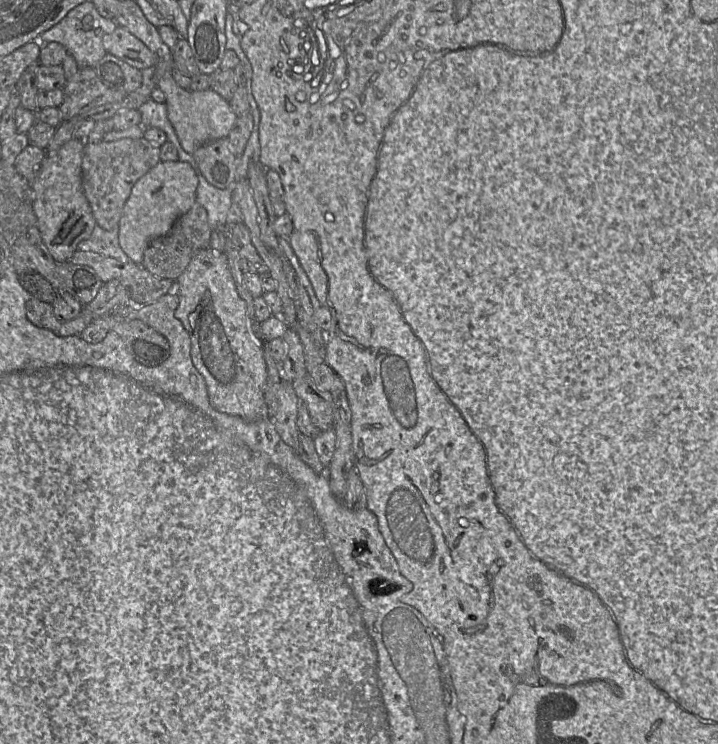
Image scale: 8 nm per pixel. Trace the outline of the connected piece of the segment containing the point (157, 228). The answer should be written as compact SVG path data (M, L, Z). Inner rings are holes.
M160 161L133 186L119 221L119 244L130 260L142 264L149 243L165 236L178 218L196 202L198 177L188 162Z

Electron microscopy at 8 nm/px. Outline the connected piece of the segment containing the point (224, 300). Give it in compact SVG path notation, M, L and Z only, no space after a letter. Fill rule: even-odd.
M210 247L200 250L174 281L174 290L170 293L176 293L179 297L175 317L189 334L192 363L205 380L210 404L220 412L249 422L268 417L269 408L265 401L267 365L260 340L252 327L249 306L238 294L225 253Z

